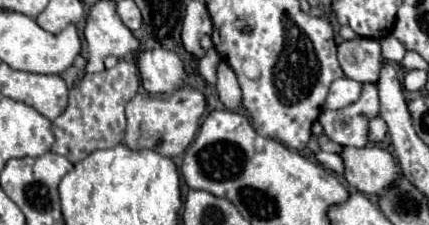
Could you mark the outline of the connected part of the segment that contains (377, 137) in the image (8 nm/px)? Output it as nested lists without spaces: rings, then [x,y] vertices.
[[[379,116],[371,118],[371,120],[369,120],[369,140],[371,140],[371,142],[381,142],[381,140],[385,138],[385,134],[387,134],[387,124],[385,124],[385,120],[379,118]]]

